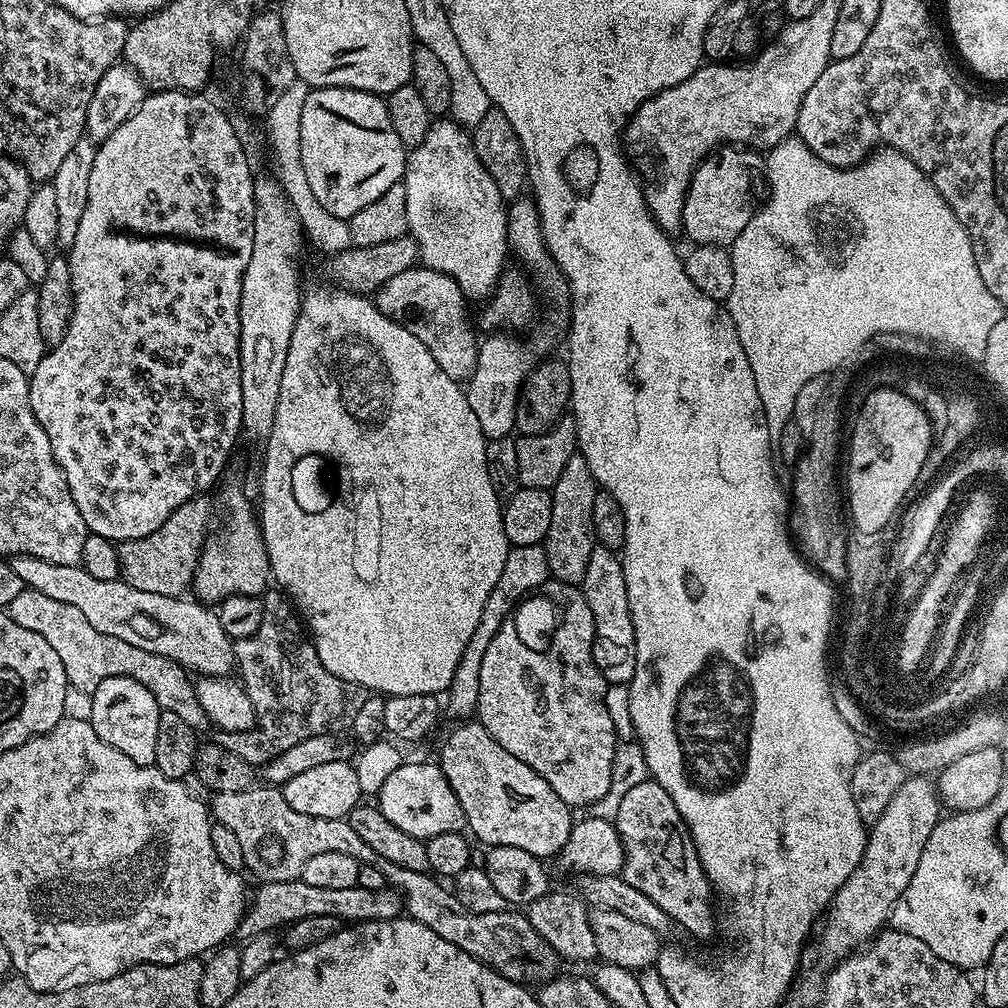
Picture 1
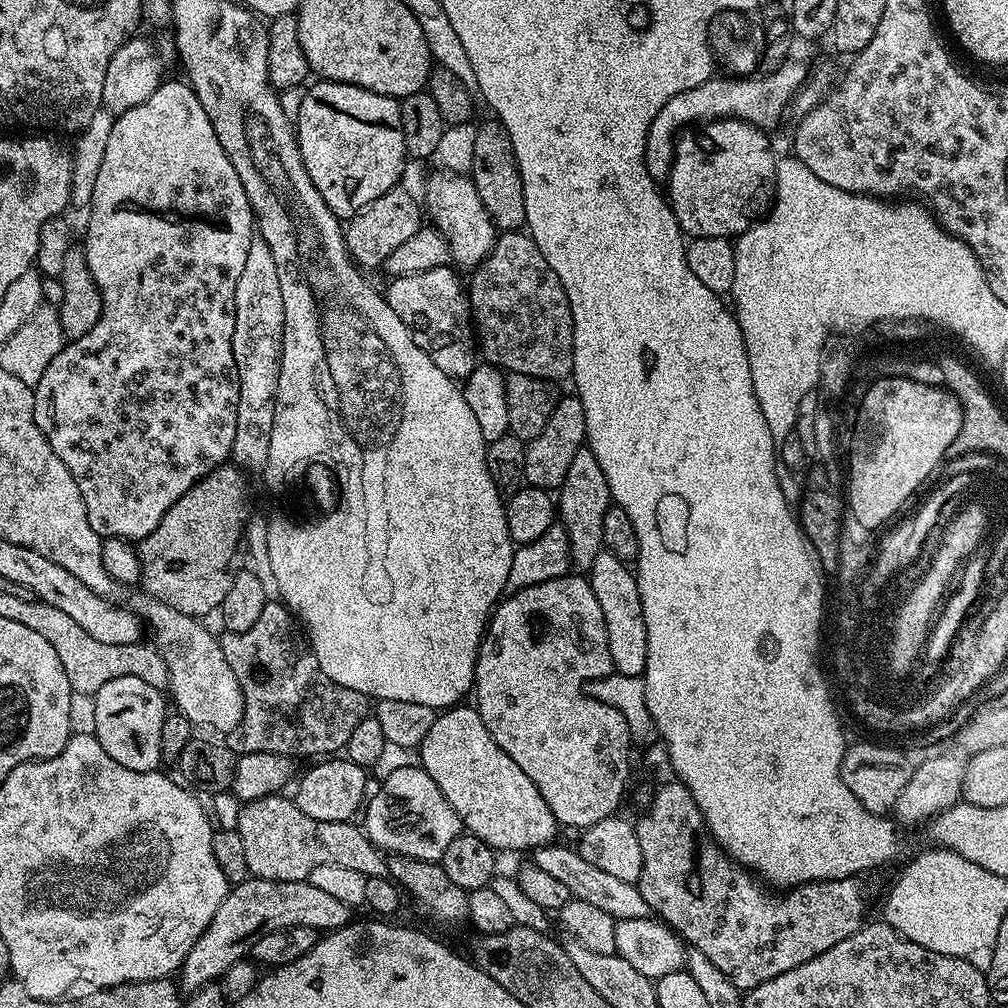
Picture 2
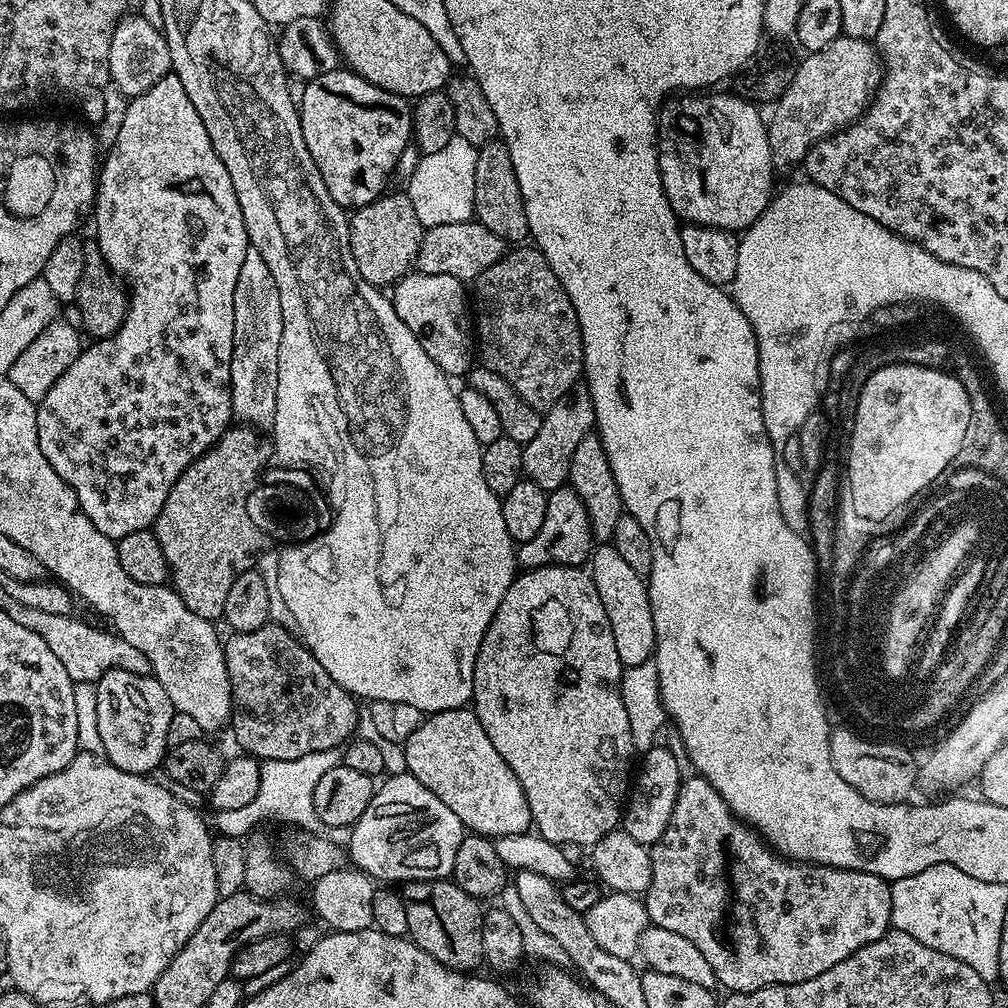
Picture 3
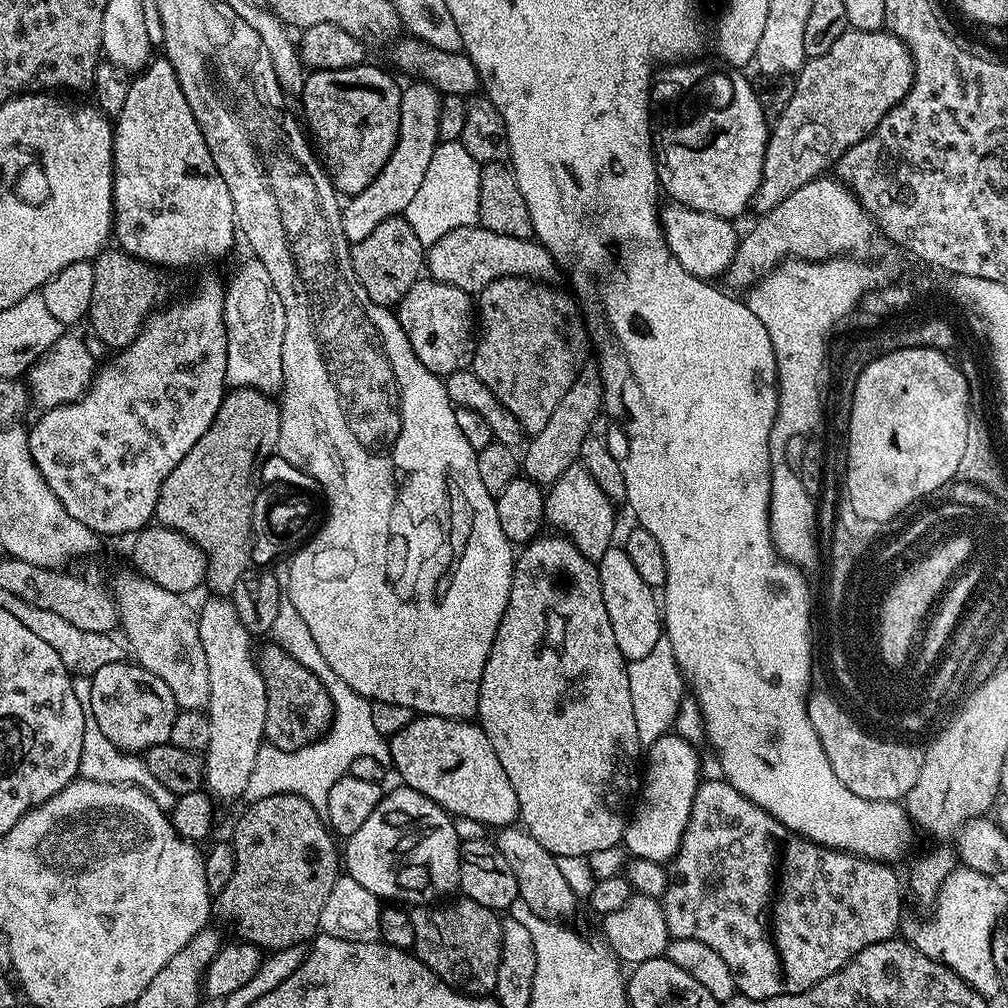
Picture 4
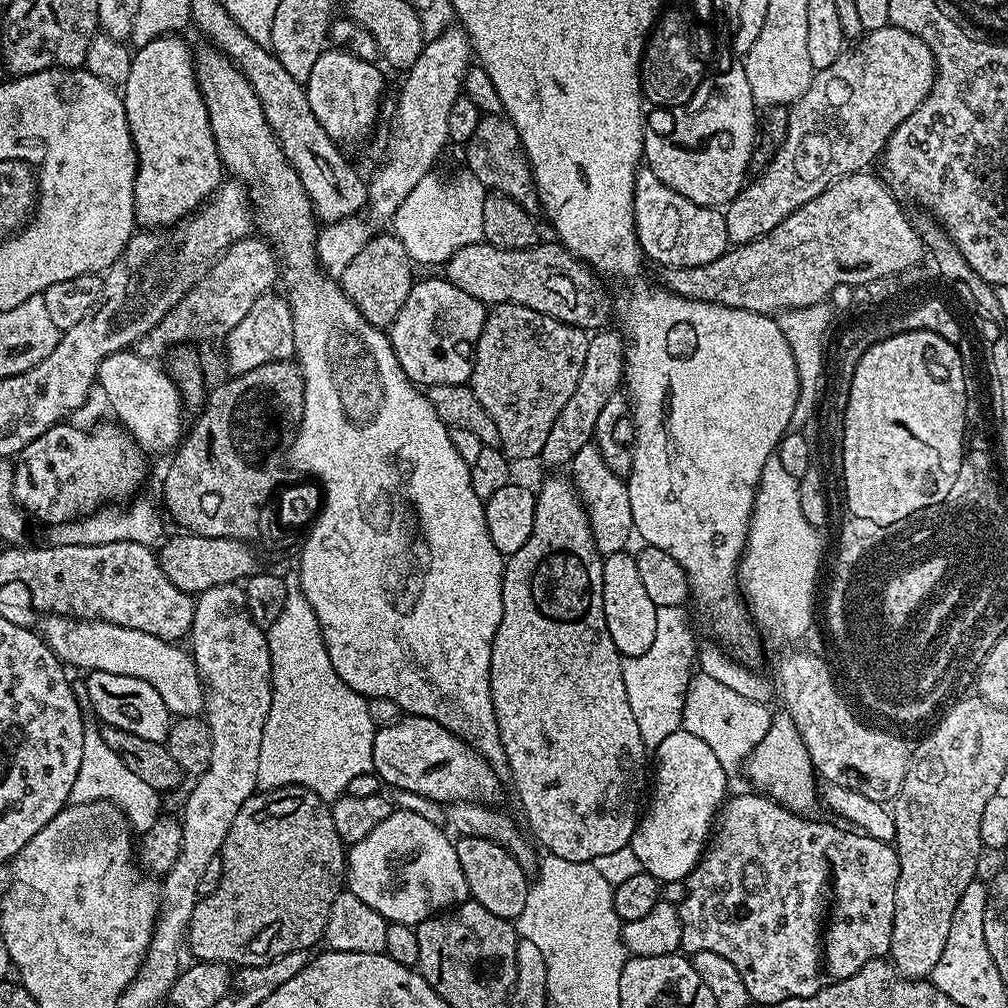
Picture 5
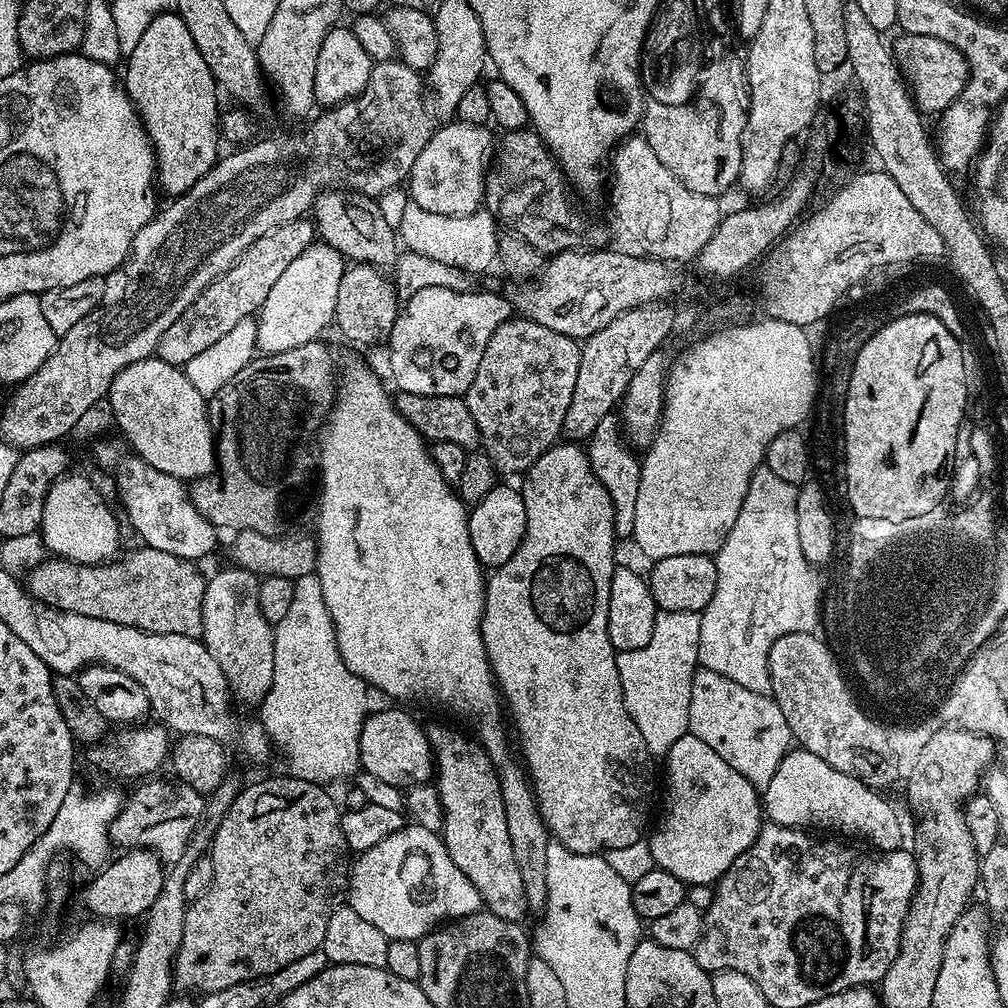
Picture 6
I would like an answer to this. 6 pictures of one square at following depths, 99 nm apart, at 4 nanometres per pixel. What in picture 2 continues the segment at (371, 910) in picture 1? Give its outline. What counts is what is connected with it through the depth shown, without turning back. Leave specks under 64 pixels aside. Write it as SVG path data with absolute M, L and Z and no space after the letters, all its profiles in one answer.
M250 876L247 880L233 885L228 896L218 906L218 914L210 918L210 926L190 946L190 954L178 969L178 984L185 993L191 994L202 986L219 981L234 966L234 962L245 959L252 947L266 934L288 927L314 927L320 934L336 931L351 923L351 907L338 898L324 893L318 886L299 880L298 882L278 882L274 879L258 879Z

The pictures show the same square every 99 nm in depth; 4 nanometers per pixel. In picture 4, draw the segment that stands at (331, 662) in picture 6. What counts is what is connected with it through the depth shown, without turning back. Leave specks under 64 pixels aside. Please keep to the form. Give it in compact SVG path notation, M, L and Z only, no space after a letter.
M287 602L278 606L278 614L274 617L274 626L270 633L271 643L279 646L295 664L301 664L307 672L311 672L320 681L325 692L333 702L332 724L323 736L295 748L292 752L278 750L270 743L265 743L258 750L258 758L254 758L254 770L250 774L250 782L246 782L243 794L245 801L251 802L270 798L274 794L294 794L301 796L317 810L326 806L326 798L330 786L338 782L338 778L348 775L350 762L354 758L369 756L378 758L385 766L391 765L392 755L388 752L389 741L382 734L378 734L374 721L370 715L372 705L366 696L359 696L322 658L322 650L314 643L306 622L302 622L298 610Z

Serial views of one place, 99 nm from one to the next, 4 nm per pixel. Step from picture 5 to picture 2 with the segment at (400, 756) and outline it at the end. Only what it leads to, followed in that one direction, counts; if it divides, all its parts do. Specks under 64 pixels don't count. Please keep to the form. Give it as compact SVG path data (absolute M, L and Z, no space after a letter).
M464 707L446 708L437 715L420 743L419 767L438 782L438 790L460 815L461 825L493 850L528 854L553 843L558 825L546 798L538 794L538 786L526 778L518 762L490 738L490 730L486 730L486 722L475 707Z

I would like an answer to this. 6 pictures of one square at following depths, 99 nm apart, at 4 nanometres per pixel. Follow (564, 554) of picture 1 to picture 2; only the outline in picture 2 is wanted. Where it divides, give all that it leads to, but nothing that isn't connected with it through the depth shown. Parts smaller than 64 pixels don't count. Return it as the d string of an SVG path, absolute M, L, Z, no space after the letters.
M583 447L574 454L570 462L570 470L566 470L566 478L558 489L558 520L564 525L570 538L570 554L573 565L580 570L591 569L594 558L604 548L602 538L602 520L606 518L606 510L613 507L614 501L610 494L610 486L606 482L606 474L602 474L602 466L598 466L598 458Z

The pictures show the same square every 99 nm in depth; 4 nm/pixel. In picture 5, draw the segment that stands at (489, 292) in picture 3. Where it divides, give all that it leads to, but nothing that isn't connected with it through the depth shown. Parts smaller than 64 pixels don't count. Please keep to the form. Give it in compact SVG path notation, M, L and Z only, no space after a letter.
M498 304L487 309L482 334L476 343L476 357L472 359L470 387L482 410L494 418L494 426L498 426L499 449L509 461L535 461L539 457L550 434L550 426L554 426L554 418L558 418L562 406L566 406L570 394L574 394L574 386L578 386L589 339L585 329L538 314L538 310L526 306Z

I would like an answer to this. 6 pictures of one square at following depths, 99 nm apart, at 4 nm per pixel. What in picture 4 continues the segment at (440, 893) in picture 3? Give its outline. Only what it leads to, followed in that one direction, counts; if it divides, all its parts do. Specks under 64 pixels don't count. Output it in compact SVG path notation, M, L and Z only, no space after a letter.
M460 898L457 904L440 906L416 906L411 909L414 922L414 954L430 970L434 970L436 977L442 982L462 992L466 996L488 996L495 993L498 978L498 962L500 961L500 933L501 917L486 906L478 906L478 902L467 898Z

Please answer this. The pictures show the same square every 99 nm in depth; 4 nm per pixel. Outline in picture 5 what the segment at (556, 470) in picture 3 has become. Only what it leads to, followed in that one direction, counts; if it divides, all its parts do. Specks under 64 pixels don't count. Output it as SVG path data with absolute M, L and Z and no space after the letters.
M600 330L589 339L586 350L586 362L582 362L582 374L578 378L578 386L574 386L574 394L566 401L566 406L554 418L554 426L550 426L550 434L546 437L539 454L541 461L560 470L563 466L571 465L574 454L582 450L582 446L593 443L598 426L598 417L601 416L606 402L614 398L616 392L621 391L624 378L624 350L626 341L619 331Z

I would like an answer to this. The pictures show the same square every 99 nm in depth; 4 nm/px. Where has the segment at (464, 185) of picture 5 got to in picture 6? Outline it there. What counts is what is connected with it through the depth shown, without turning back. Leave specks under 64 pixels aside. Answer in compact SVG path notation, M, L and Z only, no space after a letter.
M405 204L400 224L398 222L398 236L407 251L417 252L448 266L461 268L469 274L484 272L492 263L497 263L501 235L496 232L498 224L493 213L481 210L468 216L439 216L422 210L422 206L417 204Z

